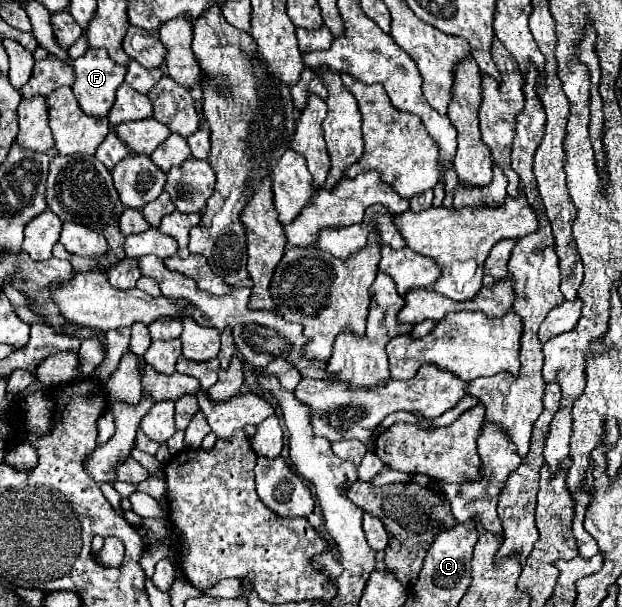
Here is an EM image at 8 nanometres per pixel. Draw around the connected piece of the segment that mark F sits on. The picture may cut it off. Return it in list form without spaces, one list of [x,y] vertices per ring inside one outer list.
[[[90,48],[84,56],[74,60],[76,92],[80,108],[88,116],[106,116],[114,104],[118,86],[124,82],[126,66],[114,64],[104,48]]]

